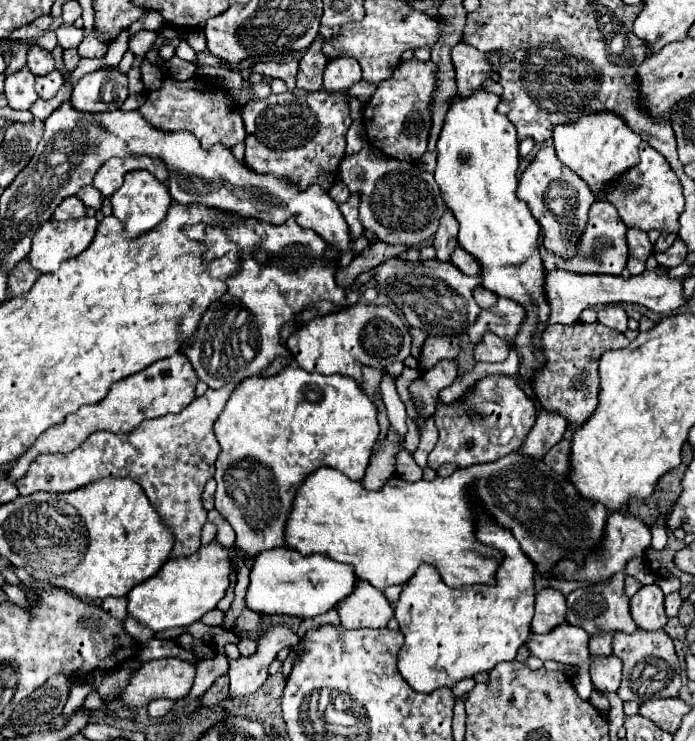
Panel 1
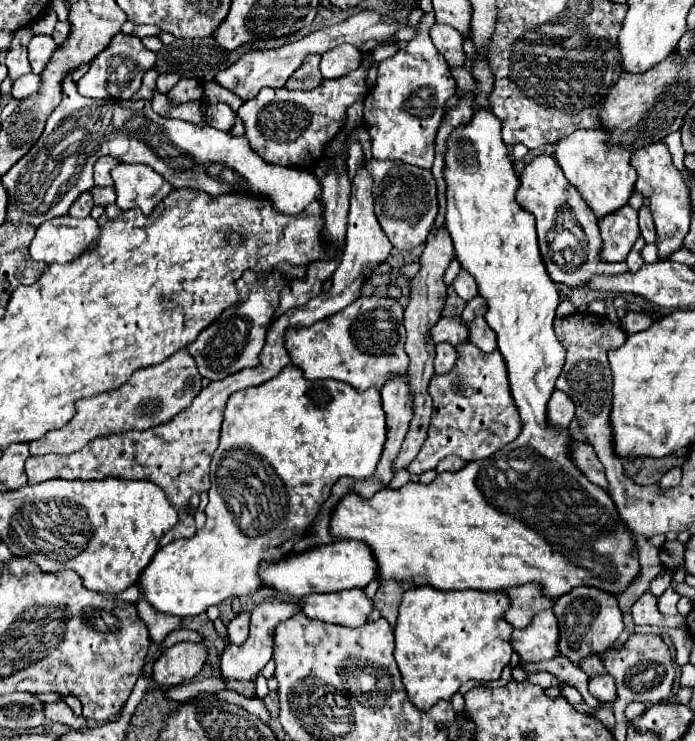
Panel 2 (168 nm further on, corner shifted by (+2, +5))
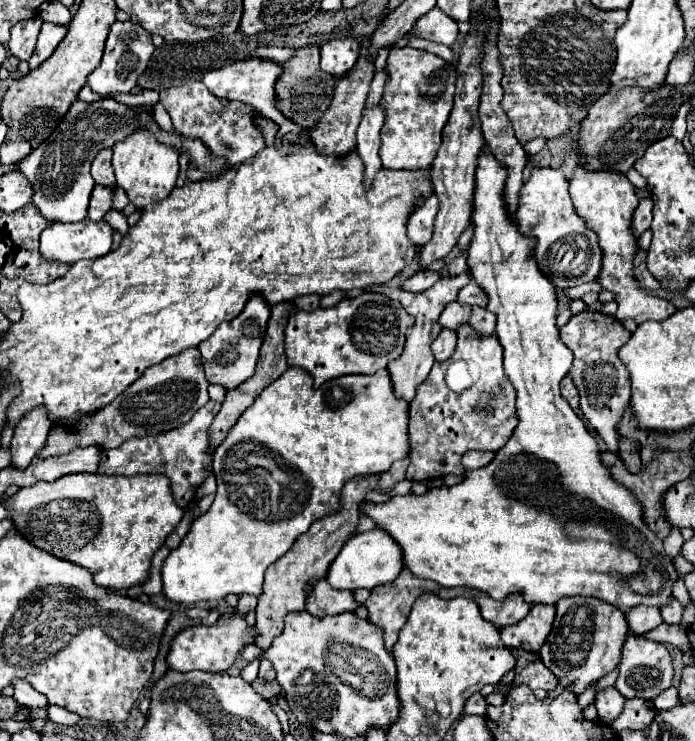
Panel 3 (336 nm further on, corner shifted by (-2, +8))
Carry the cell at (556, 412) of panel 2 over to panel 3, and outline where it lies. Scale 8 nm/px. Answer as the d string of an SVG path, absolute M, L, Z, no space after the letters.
M566 374L566 376L564 376L564 380L562 380L562 396L568 400L568 404L570 404L570 406L578 406L580 396L578 396L578 388L574 386L574 382L572 382L572 376L570 376L570 374Z

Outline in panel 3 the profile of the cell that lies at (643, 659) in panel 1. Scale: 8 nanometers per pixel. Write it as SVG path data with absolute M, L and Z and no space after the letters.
M628 636L624 646L622 646L622 662L620 662L620 672L614 688L624 696L624 698L642 698L642 700L654 700L662 690L672 686L672 658L666 650L664 644L648 640L644 636Z

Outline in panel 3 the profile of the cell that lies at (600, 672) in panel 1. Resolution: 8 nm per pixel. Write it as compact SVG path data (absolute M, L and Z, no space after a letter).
M604 688L602 692L596 694L594 706L598 710L598 718L608 724L622 712L624 698L622 698L622 694L618 694L616 688Z

